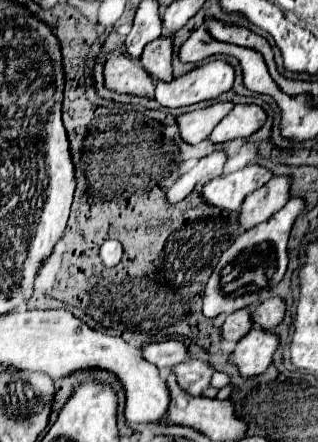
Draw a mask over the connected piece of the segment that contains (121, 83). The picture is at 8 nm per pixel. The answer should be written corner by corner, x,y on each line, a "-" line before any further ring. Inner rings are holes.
120,49
106,55
104,87
116,93
128,93
154,99
154,83
142,69
138,59
126,57

